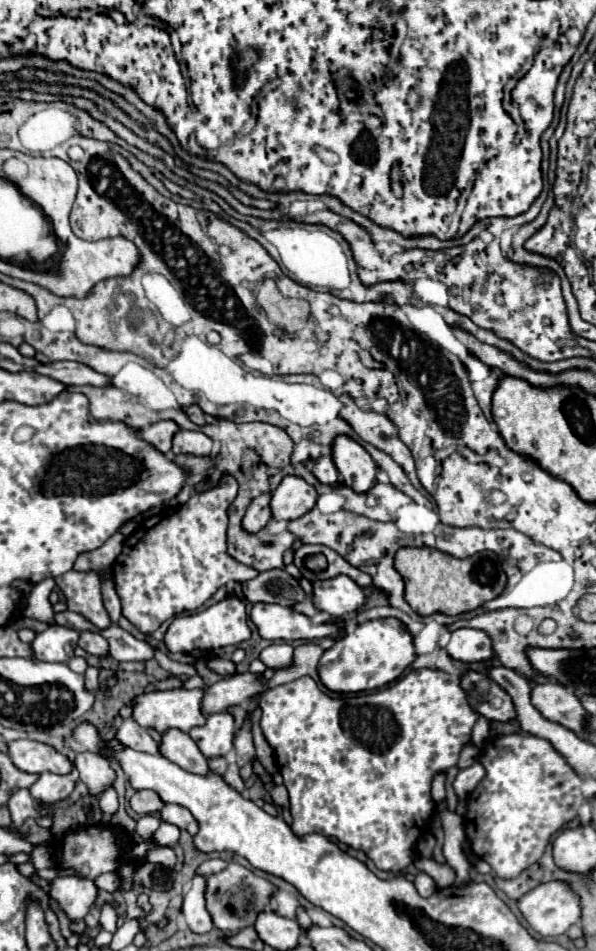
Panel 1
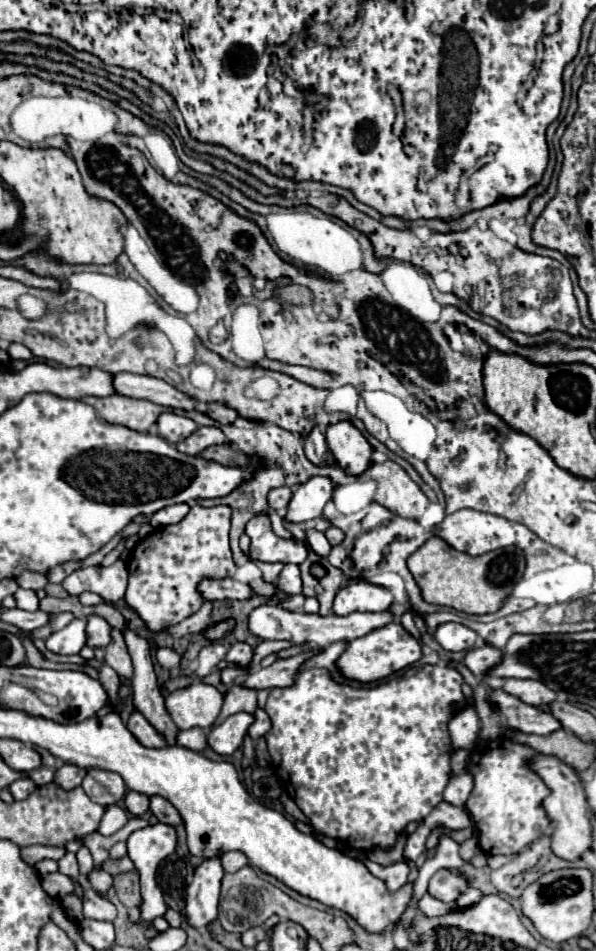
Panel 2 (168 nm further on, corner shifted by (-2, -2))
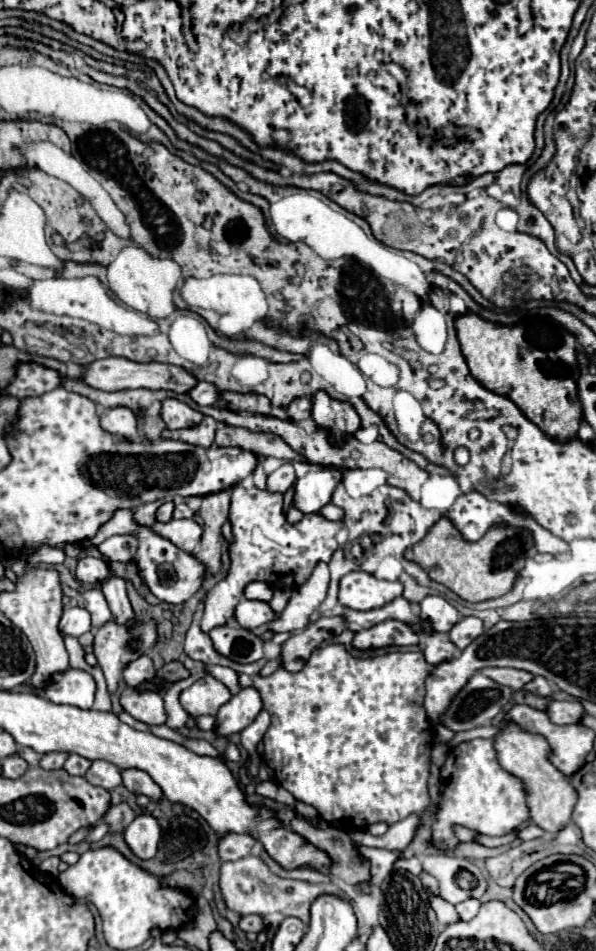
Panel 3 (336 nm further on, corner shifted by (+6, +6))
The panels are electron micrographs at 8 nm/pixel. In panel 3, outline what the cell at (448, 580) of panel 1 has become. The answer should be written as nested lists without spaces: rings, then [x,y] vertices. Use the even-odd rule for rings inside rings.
[[[441,518],[431,526],[425,538],[417,542],[417,546],[411,546],[405,552],[405,558],[417,562],[431,580],[447,586],[465,602],[483,602],[499,598],[511,590],[525,564],[525,550],[531,546],[533,540],[527,530],[507,526],[493,526],[479,542],[465,542],[461,534],[457,534],[455,526],[447,518]]]

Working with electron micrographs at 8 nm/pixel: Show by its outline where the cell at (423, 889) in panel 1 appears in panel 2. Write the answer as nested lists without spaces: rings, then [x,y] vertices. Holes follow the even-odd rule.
[[[447,868],[433,874],[429,880],[429,894],[443,902],[455,902],[459,894],[469,888],[469,878],[463,872],[451,872]]]

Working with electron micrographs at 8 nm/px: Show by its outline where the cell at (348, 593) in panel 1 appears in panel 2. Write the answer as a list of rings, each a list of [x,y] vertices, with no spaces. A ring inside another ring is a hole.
[[[357,580],[343,586],[333,602],[333,610],[339,616],[351,612],[381,612],[393,604],[393,594],[367,580]]]

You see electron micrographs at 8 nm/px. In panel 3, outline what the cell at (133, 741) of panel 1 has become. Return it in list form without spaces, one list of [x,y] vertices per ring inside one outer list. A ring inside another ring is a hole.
[[[125,688],[121,694],[121,706],[139,722],[149,726],[165,724],[167,716],[163,710],[163,698],[157,692],[135,692],[133,688]]]

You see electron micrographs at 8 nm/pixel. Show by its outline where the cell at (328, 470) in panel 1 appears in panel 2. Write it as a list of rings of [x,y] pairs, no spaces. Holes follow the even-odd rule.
[[[313,426],[313,430],[303,438],[303,448],[305,448],[307,458],[313,464],[317,464],[317,466],[327,464],[327,442],[325,442],[325,434],[317,426]]]

